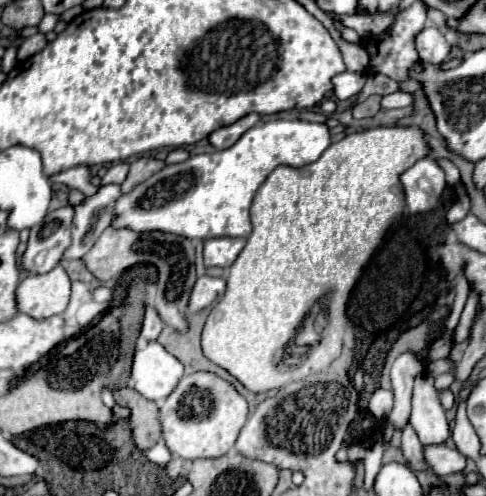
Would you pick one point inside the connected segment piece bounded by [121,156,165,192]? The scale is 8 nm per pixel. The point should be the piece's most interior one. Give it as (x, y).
(144, 166)

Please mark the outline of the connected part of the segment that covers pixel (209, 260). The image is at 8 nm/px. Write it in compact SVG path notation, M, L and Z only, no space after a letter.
M213 238L205 240L205 266L219 266L227 268L231 266L239 252L245 248L247 238Z

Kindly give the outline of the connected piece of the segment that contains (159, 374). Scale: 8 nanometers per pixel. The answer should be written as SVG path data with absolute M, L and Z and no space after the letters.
M143 342L135 350L131 388L149 400L165 400L183 378L183 364L161 344Z

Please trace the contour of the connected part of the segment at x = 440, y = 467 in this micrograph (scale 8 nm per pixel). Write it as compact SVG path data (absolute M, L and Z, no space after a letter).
M441 444L441 446L427 446L423 452L425 452L427 464L431 466L431 470L437 476L455 474L455 472L463 472L465 470L467 458L459 450L453 450L449 446Z

